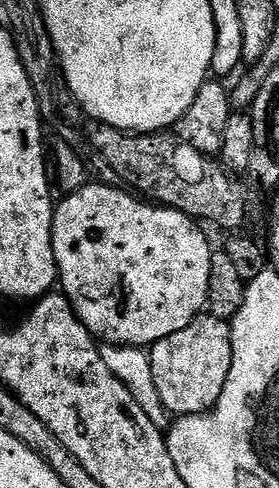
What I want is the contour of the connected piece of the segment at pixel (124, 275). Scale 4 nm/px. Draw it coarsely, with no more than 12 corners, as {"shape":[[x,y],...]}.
{"shape":[[95,182],[55,207],[60,288],[146,348],[206,308],[191,217]]}

